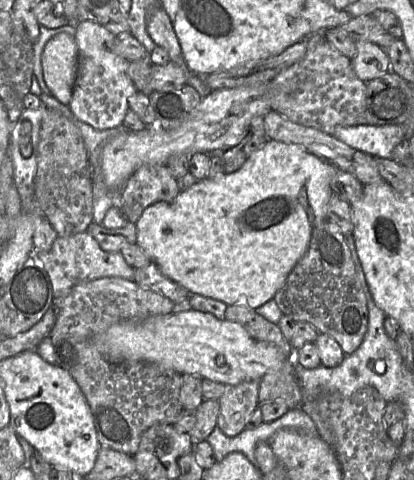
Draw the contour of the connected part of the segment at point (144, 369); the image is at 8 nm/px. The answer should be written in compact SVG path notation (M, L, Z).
M103 277L74 286L63 298L54 298L56 321L49 333L58 358L58 366L66 370L81 388L92 413L97 437L102 447L133 456L139 447L142 434L156 424L174 425L184 410L180 400L183 375L160 364L146 361L110 362L94 346L94 336L111 325L127 320L172 313L173 304L168 297L121 277Z

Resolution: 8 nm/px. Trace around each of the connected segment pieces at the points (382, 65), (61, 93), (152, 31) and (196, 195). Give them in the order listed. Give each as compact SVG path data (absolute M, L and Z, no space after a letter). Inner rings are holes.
M355 41L356 55L351 65L362 81L368 82L391 72L391 63L385 49L368 41Z
M62 32L46 44L41 56L43 77L51 95L68 105L76 77L78 48L75 37Z
M161 4L152 9L146 28L155 44L167 51L170 61L186 66L171 19Z
M268 139L266 145L249 155L237 171L223 173L215 178L198 180L188 190L180 191L172 202L160 201L148 206L135 223L137 227L136 244L144 250L152 263L155 263L165 276L185 287L191 294L217 299L226 305L243 305L256 309L274 298L306 251L314 227L327 219L327 204L333 194L331 179L337 169L333 164L310 154L302 145Z

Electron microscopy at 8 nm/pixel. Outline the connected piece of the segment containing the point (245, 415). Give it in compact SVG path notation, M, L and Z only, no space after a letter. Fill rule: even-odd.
M254 379L237 385L225 385L223 395L218 399L220 411L217 426L226 436L234 437L242 432L251 414L260 405L258 401L260 381L261 379Z

